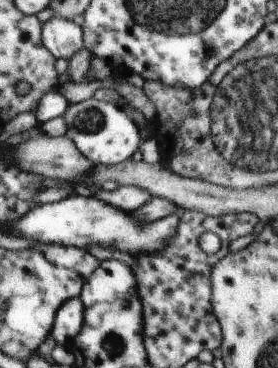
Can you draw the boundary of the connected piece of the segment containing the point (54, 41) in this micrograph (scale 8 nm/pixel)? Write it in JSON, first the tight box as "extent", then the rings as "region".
{"extent":[44,16,86,61],"region":[[[56,16],[44,25],[45,45],[57,59],[71,61],[86,47],[82,22]]]}

